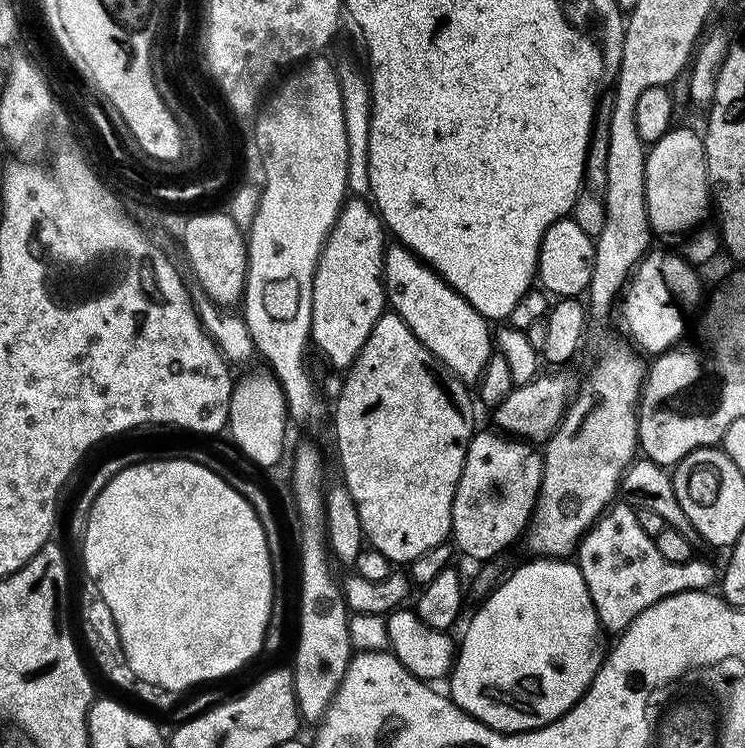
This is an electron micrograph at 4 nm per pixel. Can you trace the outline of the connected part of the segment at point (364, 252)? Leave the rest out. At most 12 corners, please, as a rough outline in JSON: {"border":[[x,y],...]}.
{"border":[[348,198],[312,275],[311,343],[336,368],[386,312],[386,229]]}

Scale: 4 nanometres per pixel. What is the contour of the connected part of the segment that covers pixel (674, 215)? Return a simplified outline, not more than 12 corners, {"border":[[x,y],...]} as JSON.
{"border":[[674,126],[648,148],[653,233],[693,265],[722,248],[708,225],[704,138]]}

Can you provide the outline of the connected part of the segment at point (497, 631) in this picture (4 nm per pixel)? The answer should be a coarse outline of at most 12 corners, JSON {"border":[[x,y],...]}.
{"border":[[579,563],[477,607],[450,699],[499,732],[560,720],[606,655]]}

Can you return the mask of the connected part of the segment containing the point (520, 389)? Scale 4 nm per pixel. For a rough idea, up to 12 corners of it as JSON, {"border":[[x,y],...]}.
{"border":[[545,371],[494,410],[501,433],[536,446],[552,437],[577,377]]}

